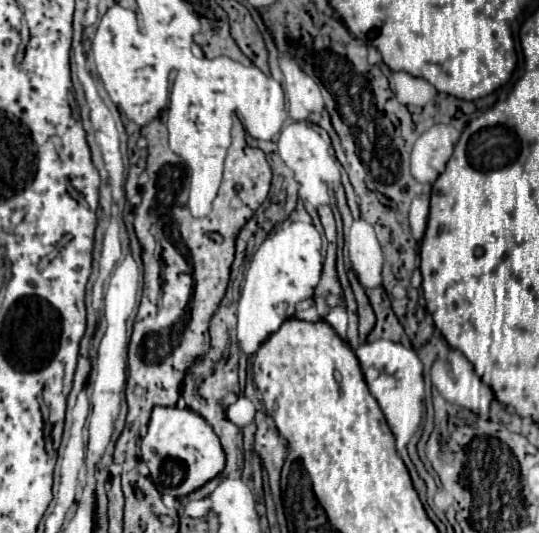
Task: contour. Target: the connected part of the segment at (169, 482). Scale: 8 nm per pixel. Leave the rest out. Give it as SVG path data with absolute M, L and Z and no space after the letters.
M178 407L152 409L148 431L140 441L140 457L148 465L150 479L156 489L176 499L200 489L206 481L216 477L226 463L220 439L216 437L212 427L192 409Z

